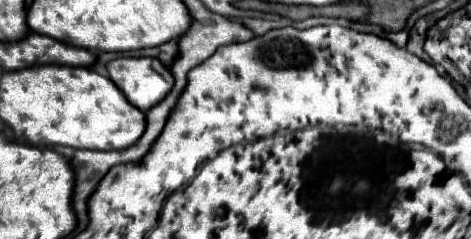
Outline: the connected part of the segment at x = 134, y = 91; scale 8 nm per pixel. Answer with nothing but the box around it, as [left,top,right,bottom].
[107,58,175,110]

